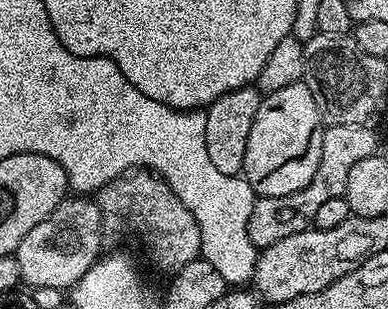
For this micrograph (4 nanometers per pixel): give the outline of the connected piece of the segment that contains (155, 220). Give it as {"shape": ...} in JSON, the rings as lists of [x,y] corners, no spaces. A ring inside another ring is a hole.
{"shape":[[[130,171],[122,173],[111,183],[97,190],[95,200],[101,212],[101,223],[106,230],[113,233],[130,233],[137,237],[139,244],[145,248],[149,261],[161,273],[172,275],[178,273],[187,263],[201,257],[201,228],[191,212],[180,199],[171,191],[171,187],[162,177],[148,171]]]}

